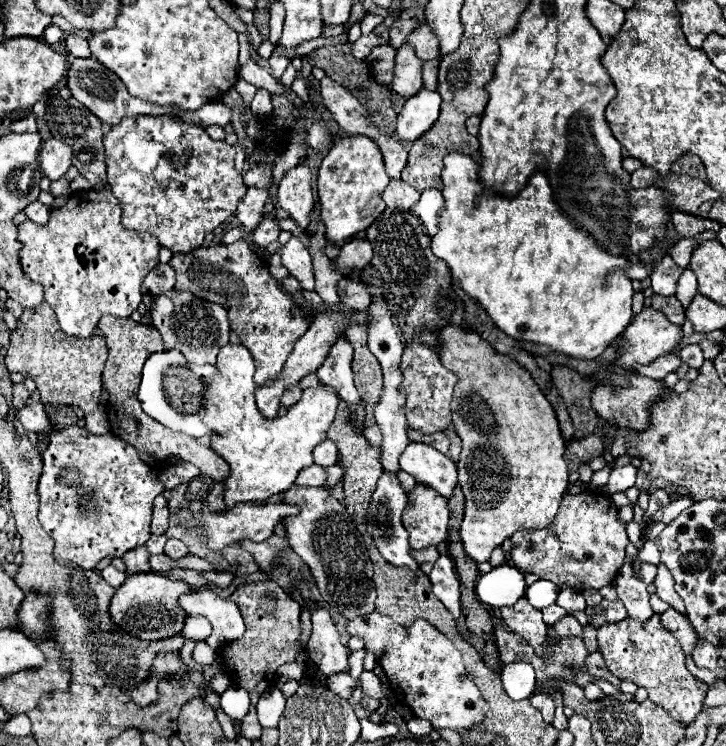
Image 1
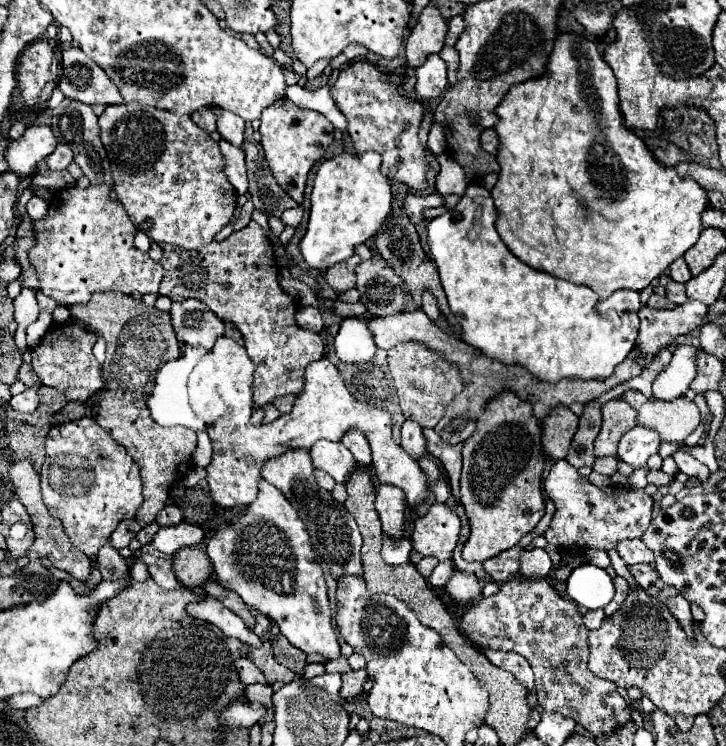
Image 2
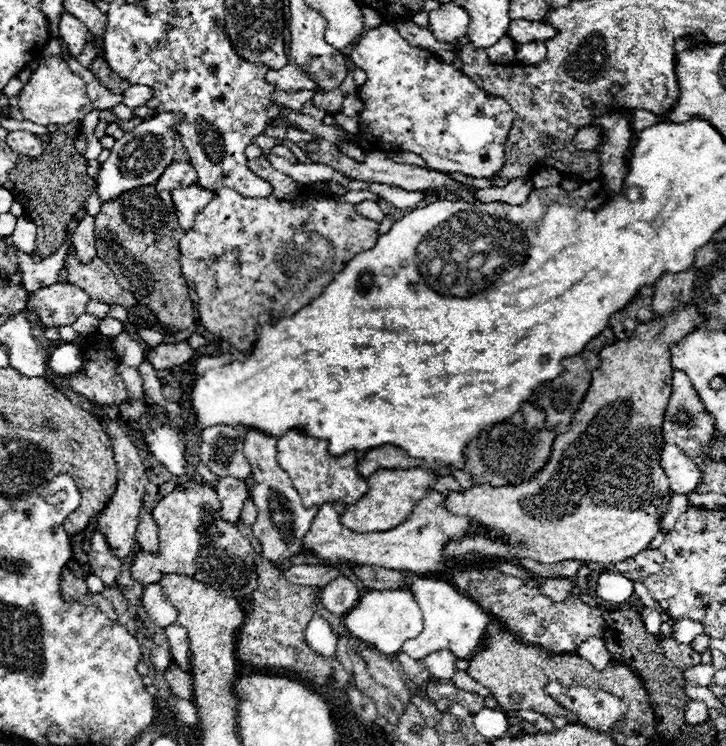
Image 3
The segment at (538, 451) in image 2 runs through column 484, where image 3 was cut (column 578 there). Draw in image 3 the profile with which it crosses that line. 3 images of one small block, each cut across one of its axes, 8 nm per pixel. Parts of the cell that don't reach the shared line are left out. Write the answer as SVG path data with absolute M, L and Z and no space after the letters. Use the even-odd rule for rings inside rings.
M694 306L680 308L662 318L654 318L650 324L640 324L628 340L618 340L606 346L600 354L600 368L592 372L590 388L572 418L566 432L558 434L552 444L552 454L544 468L532 476L532 480L512 484L512 486L474 486L462 492L448 492L444 508L450 514L466 516L488 528L502 530L504 538L498 542L488 536L466 536L458 542L450 540L444 546L444 556L458 556L468 552L478 552L496 558L532 558L540 564L552 564L562 560L580 562L622 562L638 552L642 552L654 536L660 532L660 514L664 516L670 506L670 482L660 464L662 422L666 404L670 400L672 384L672 358L670 346L678 344L696 324L704 322L704 316L696 312Z

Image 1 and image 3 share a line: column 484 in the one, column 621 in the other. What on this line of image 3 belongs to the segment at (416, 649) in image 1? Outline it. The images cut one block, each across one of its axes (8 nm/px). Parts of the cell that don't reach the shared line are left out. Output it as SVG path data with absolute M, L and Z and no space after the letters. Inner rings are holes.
M556 682L548 684L548 694L556 696L564 708L572 708L580 716L580 724L588 728L610 730L616 720L620 720L626 704L604 692L604 690L588 690L588 688L562 688Z

